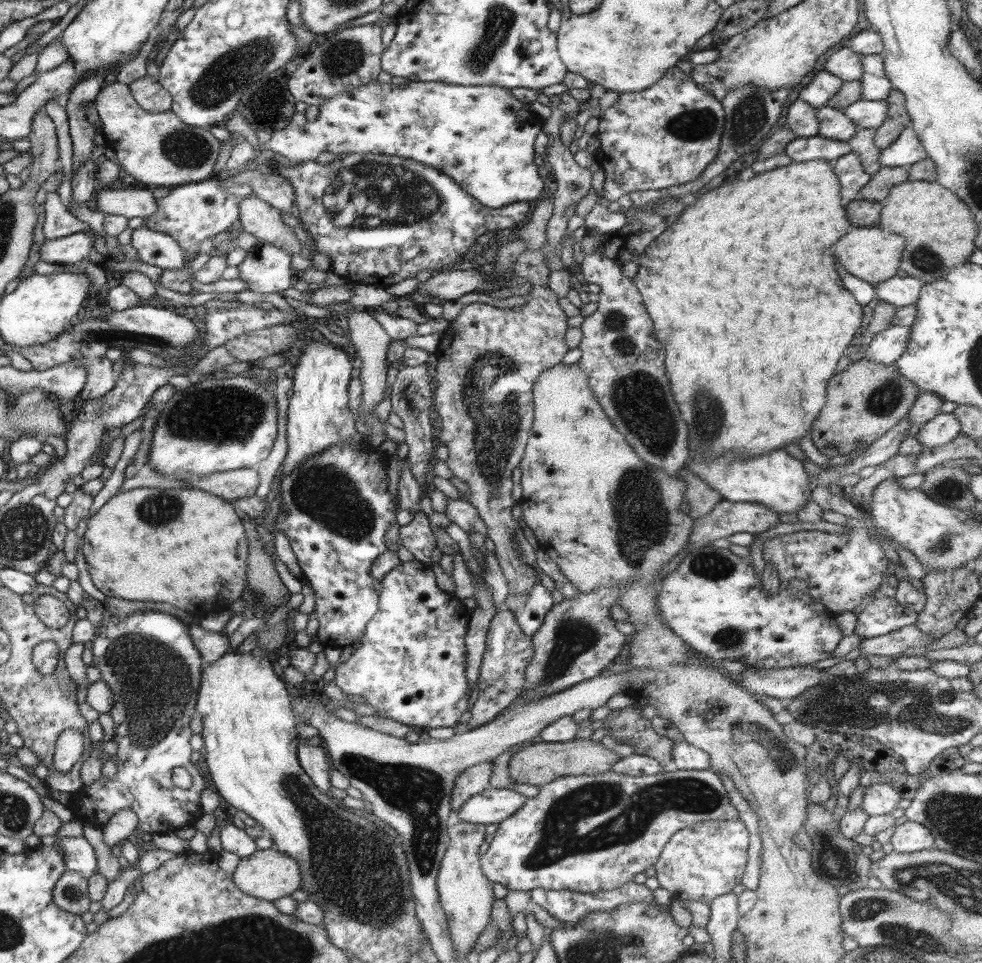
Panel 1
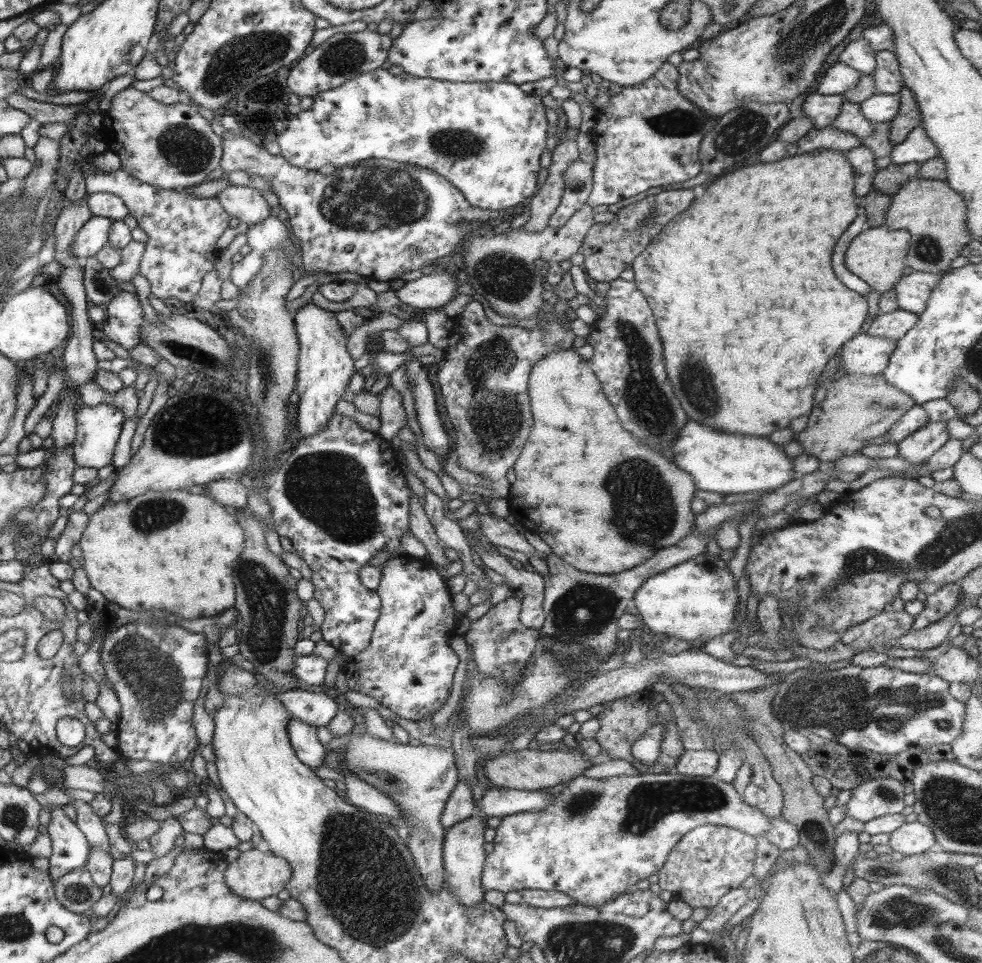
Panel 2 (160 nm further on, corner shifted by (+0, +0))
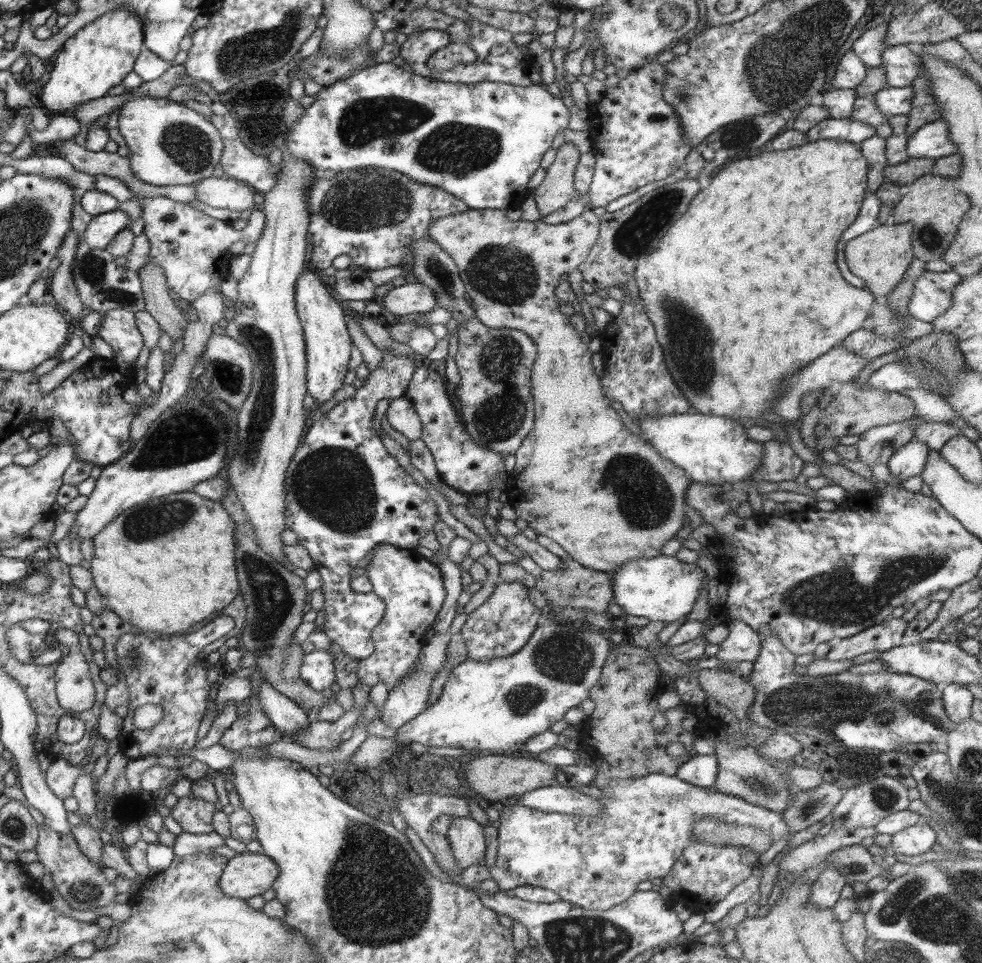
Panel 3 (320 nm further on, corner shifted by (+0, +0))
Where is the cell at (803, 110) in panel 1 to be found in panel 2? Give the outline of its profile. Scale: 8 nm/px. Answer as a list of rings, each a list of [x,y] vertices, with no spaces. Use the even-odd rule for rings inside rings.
[[[812,93],[804,100],[804,115],[808,115],[814,123],[814,127],[830,127],[840,114],[841,106],[845,103],[843,94],[825,95]]]

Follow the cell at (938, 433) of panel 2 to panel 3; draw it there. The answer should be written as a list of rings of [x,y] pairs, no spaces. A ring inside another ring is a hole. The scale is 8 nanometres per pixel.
[[[916,438],[902,445],[887,462],[891,476],[900,477],[900,481],[919,476],[924,470],[929,450],[924,441]]]

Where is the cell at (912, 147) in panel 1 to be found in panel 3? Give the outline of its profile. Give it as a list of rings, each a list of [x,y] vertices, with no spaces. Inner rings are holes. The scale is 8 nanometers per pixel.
[[[942,119],[921,126],[906,143],[909,158],[939,159],[958,153],[949,135],[949,126]]]

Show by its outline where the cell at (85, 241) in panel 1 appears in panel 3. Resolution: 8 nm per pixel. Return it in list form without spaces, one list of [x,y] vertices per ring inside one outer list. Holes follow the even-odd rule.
[[[121,209],[94,216],[85,230],[85,241],[92,248],[105,249],[116,234],[132,224],[130,216]]]

